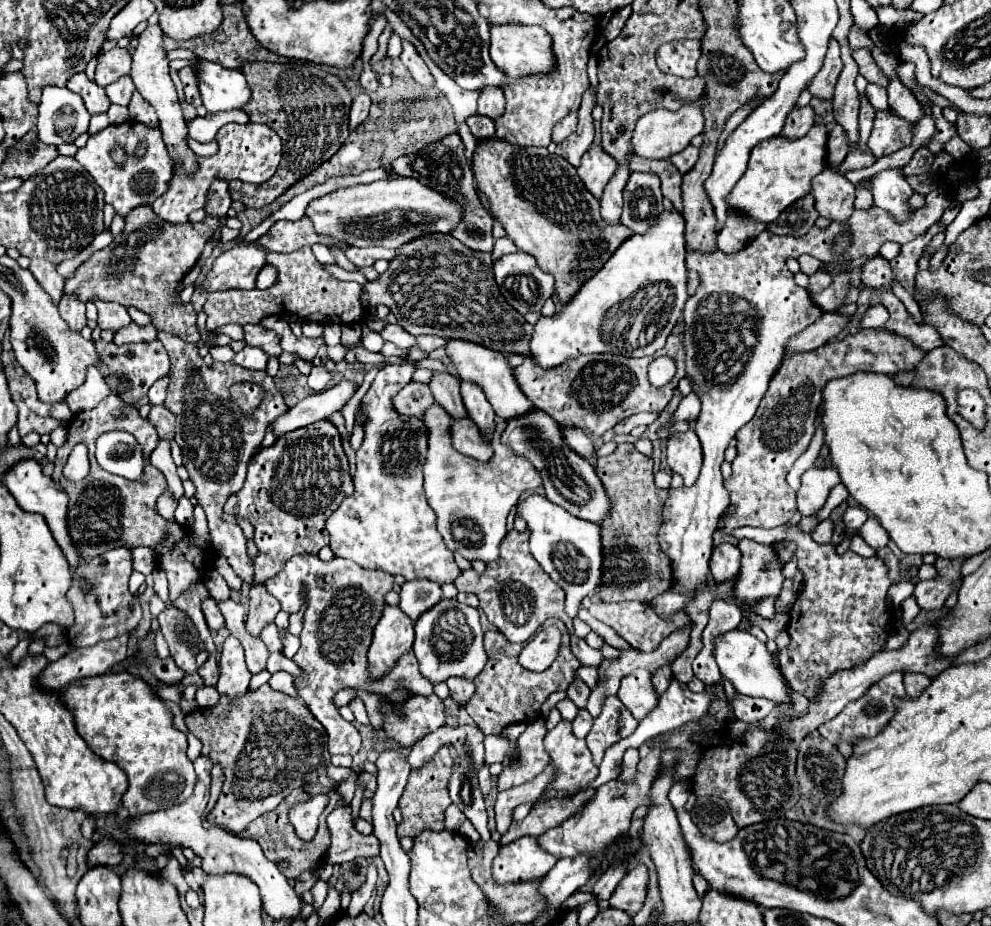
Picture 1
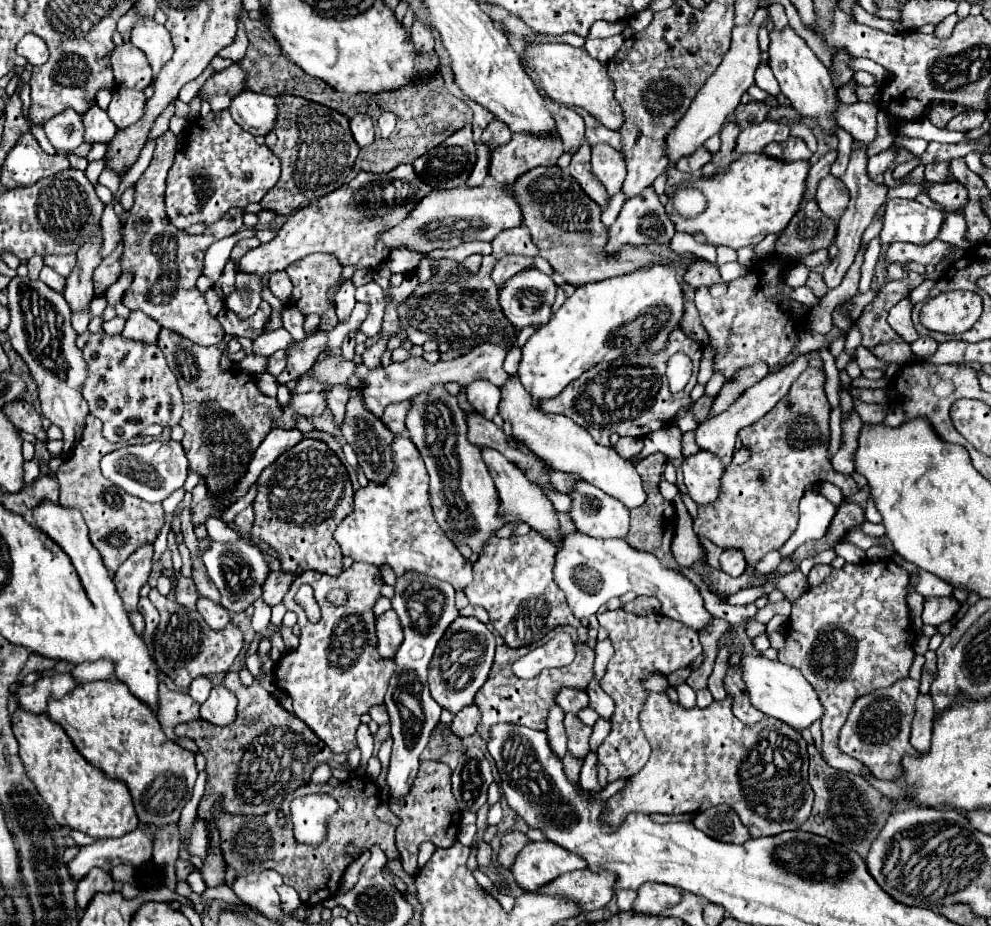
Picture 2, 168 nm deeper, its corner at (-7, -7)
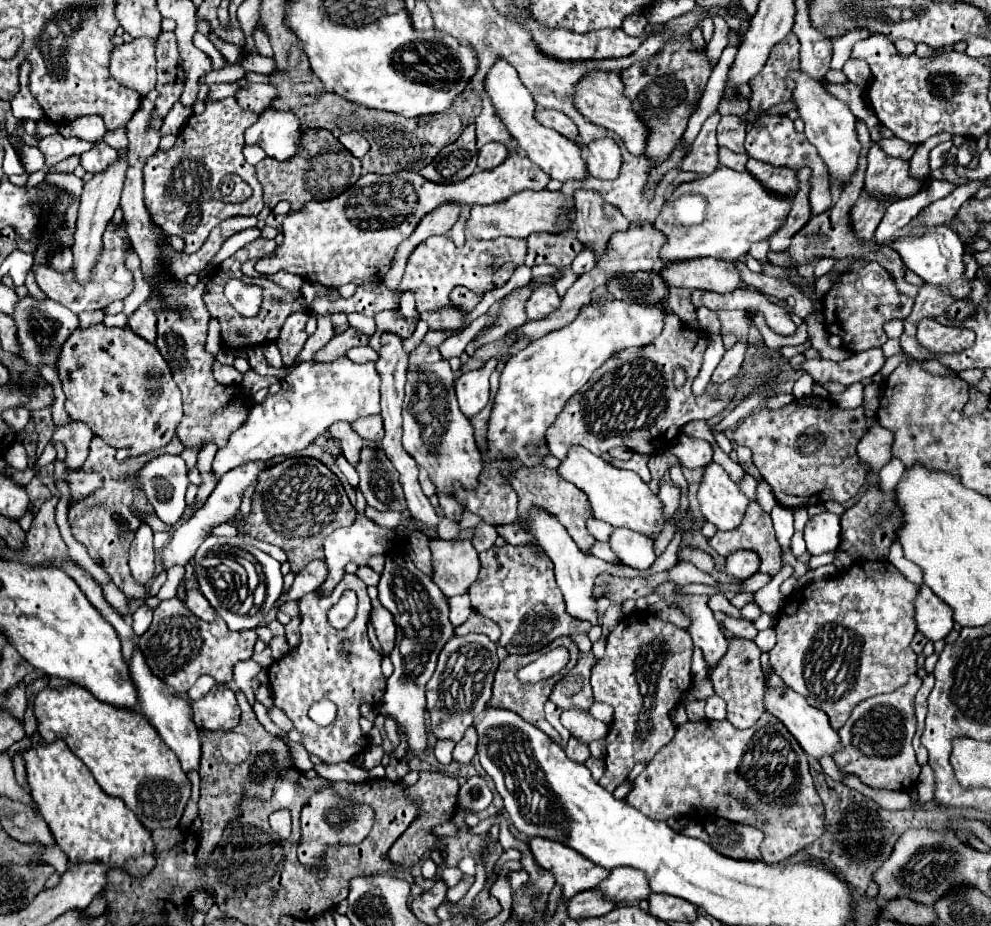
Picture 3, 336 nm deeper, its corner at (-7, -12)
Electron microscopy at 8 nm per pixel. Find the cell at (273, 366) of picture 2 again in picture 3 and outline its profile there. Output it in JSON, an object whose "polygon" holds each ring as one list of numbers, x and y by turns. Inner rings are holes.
{"polygon":[[297,311,297,313,291,313,281,329,281,335,277,339,277,345,279,345,279,351,281,351,281,357,283,357,283,365,291,365,297,357,297,353,303,349,305,341,307,341,307,333,305,333,305,323,309,319,309,313,305,311]]}

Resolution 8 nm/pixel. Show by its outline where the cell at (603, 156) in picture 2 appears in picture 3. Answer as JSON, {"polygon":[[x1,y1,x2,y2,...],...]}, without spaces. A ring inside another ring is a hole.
{"polygon":[[609,137,587,145,587,171,597,179,617,179,621,161,619,145]]}

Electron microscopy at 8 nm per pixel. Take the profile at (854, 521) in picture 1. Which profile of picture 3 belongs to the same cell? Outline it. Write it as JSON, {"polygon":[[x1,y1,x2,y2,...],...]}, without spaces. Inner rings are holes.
{"polygon":[[895,541,893,547,891,547,891,553,897,553,897,561,891,561,911,583,915,585,921,585,923,583,923,575,921,575,921,569,915,565,915,563,909,563,909,559,903,557,903,551,901,551,901,545]]}

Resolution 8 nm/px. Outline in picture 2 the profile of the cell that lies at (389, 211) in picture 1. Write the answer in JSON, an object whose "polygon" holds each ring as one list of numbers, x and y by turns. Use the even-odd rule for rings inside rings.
{"polygon":[[463,186,463,188,437,190,427,194,423,200,417,202,417,206,401,222,401,226,395,226,385,234,381,234,381,240,391,248,405,244,417,252,431,252,435,248,455,248,471,240,491,242,501,230,517,228,521,224,523,224,521,208,517,206,517,200,513,198,513,194,509,194,509,190]]}

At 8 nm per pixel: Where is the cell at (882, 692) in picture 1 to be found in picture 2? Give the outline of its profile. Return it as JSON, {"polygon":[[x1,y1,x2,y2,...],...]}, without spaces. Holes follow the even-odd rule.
{"polygon":[[905,678,895,682,891,688,881,688,857,698,847,716,847,722,839,730,837,746,843,750,843,754,863,762,877,778,897,780,901,776,901,758,919,754,909,744,911,720,915,716,917,696,919,696,919,680]]}

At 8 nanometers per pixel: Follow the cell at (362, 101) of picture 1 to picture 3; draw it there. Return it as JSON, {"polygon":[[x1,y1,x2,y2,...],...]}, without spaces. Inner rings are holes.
{"polygon":[[359,131,343,133,343,135,339,137,339,141,341,141,357,159,363,159,363,155,369,151,369,141,367,141]]}

